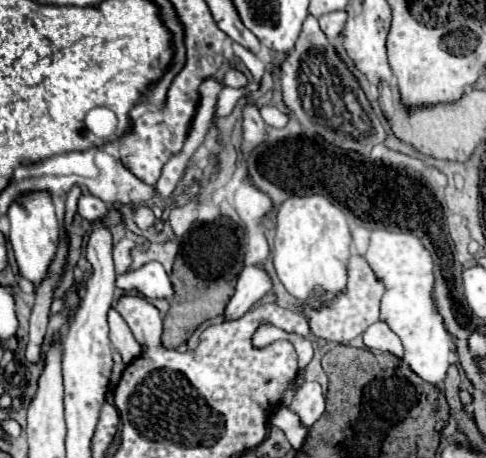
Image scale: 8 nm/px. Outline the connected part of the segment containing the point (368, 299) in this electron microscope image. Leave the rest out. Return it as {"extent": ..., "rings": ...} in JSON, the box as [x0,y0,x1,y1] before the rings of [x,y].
{"extent":[296,253,382,343],"rings":[[[352,253],[352,257],[348,259],[348,287],[346,291],[334,295],[328,305],[324,307],[310,307],[306,303],[298,303],[296,309],[304,315],[304,319],[310,325],[310,331],[314,337],[324,339],[324,341],[332,341],[332,343],[346,343],[354,337],[358,337],[360,333],[366,331],[366,327],[370,327],[372,323],[378,321],[378,309],[380,309],[380,297],[382,297],[382,285],[378,283],[378,279],[374,277],[370,265],[366,263],[366,259],[358,253]]]}

